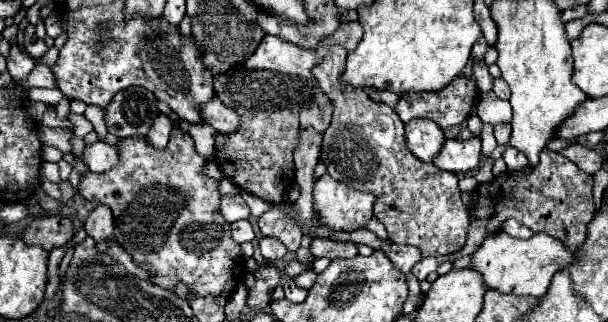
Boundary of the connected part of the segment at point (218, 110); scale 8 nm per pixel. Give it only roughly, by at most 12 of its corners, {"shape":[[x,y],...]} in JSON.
{"shape":[[216,96],[200,112],[220,134],[232,134],[240,126],[236,110]]}

